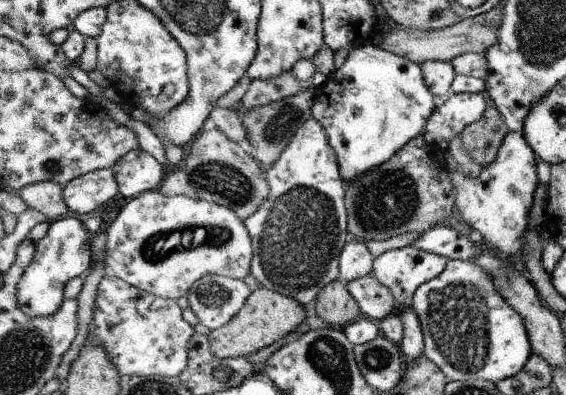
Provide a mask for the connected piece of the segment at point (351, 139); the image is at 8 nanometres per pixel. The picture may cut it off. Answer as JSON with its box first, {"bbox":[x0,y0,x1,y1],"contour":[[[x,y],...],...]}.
{"bbox":[311,44,436,184],"contour":[[[366,44],[349,51],[342,66],[335,69],[325,83],[317,88],[311,112],[312,117],[325,127],[330,146],[334,154],[337,154],[342,180],[348,184],[360,174],[366,174],[368,170],[387,163],[414,137],[418,137],[433,116],[436,105],[436,98],[425,83],[421,65],[375,45]]]}

